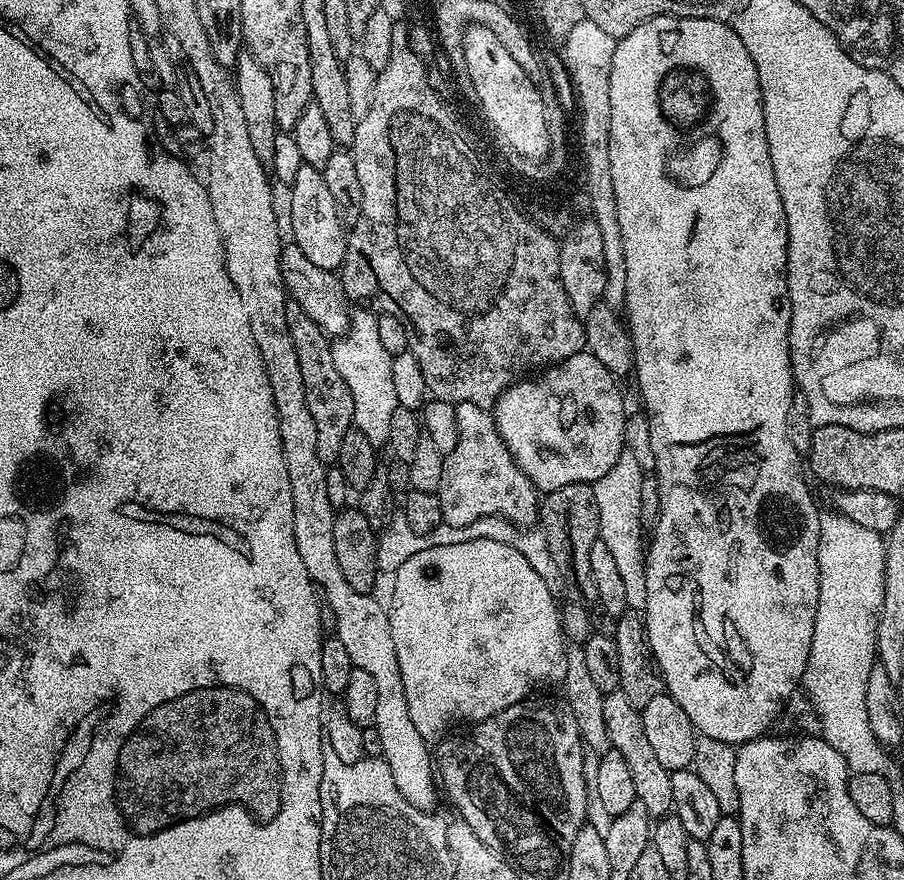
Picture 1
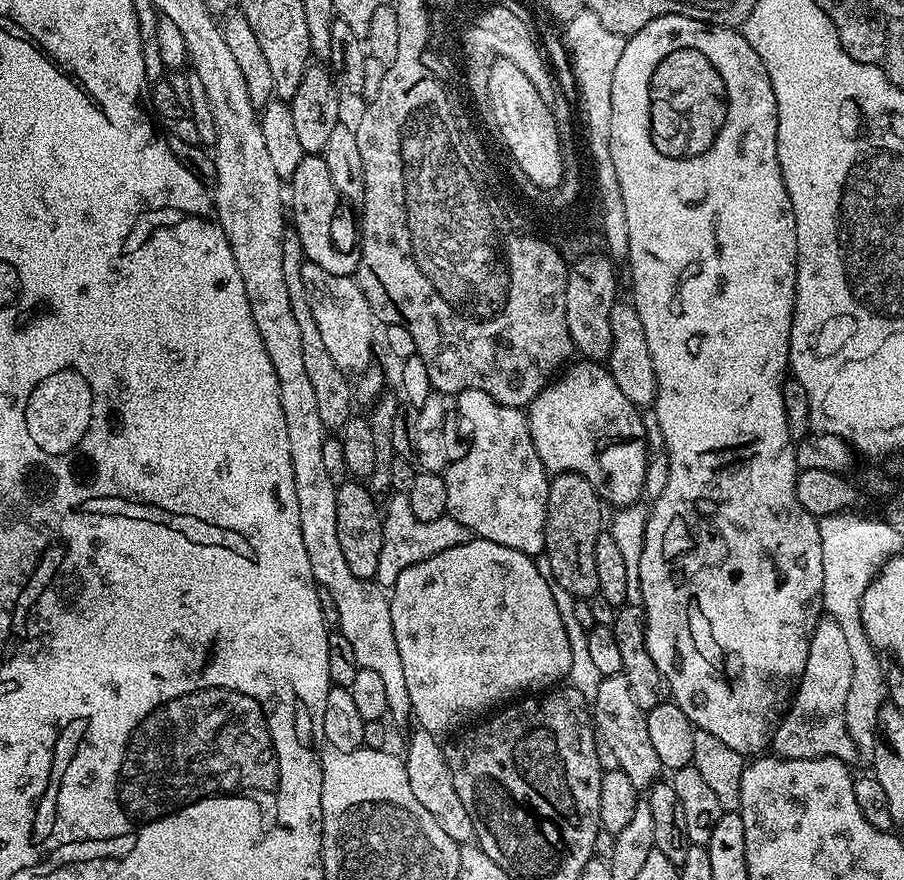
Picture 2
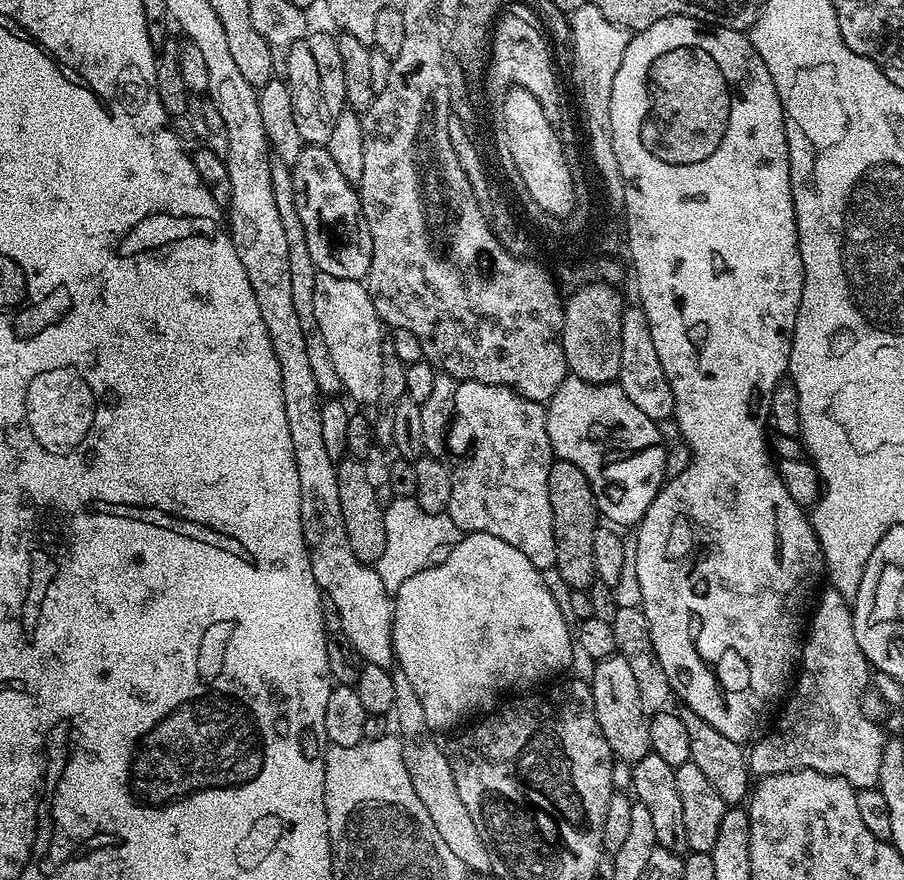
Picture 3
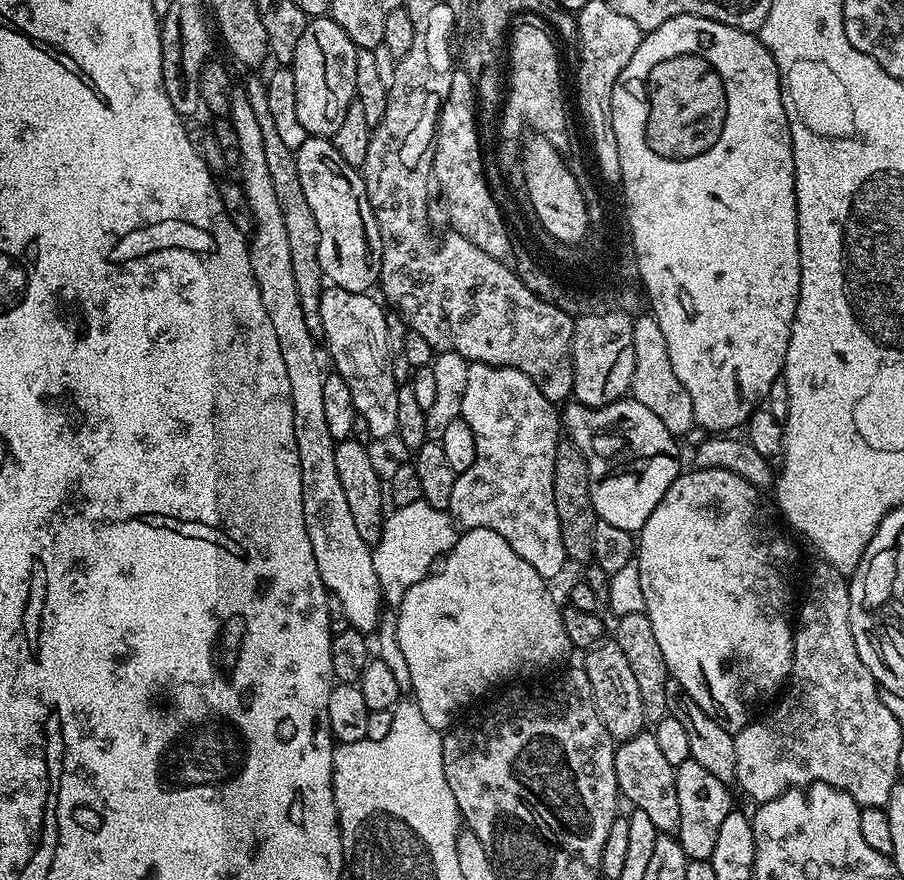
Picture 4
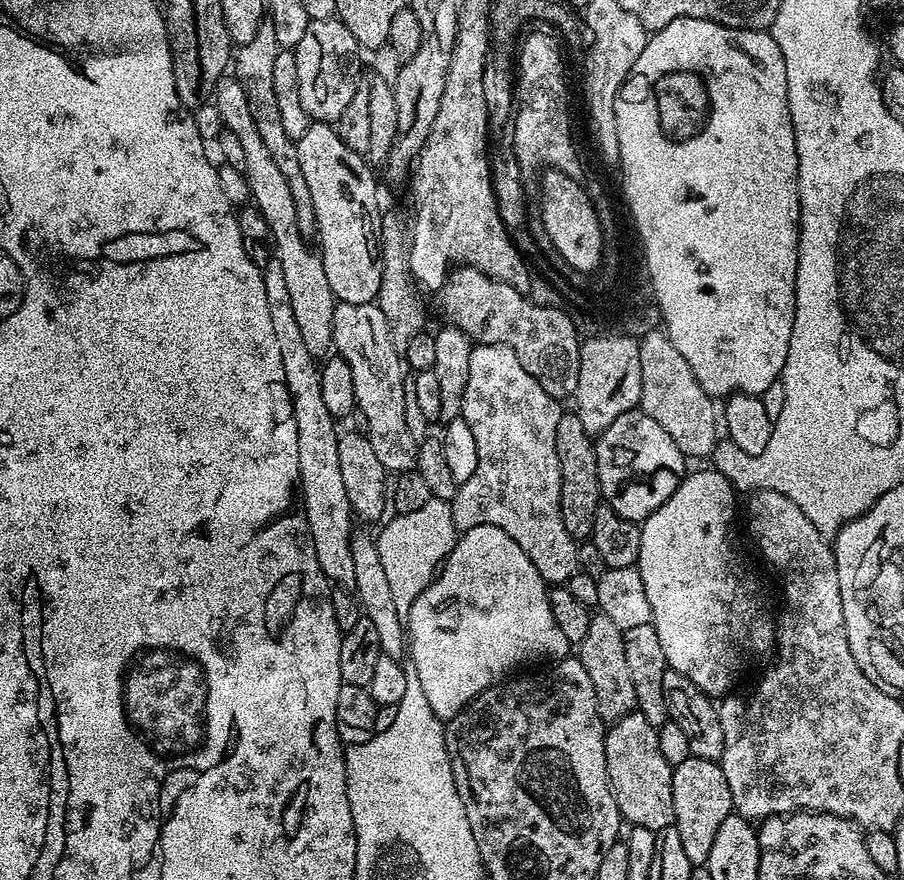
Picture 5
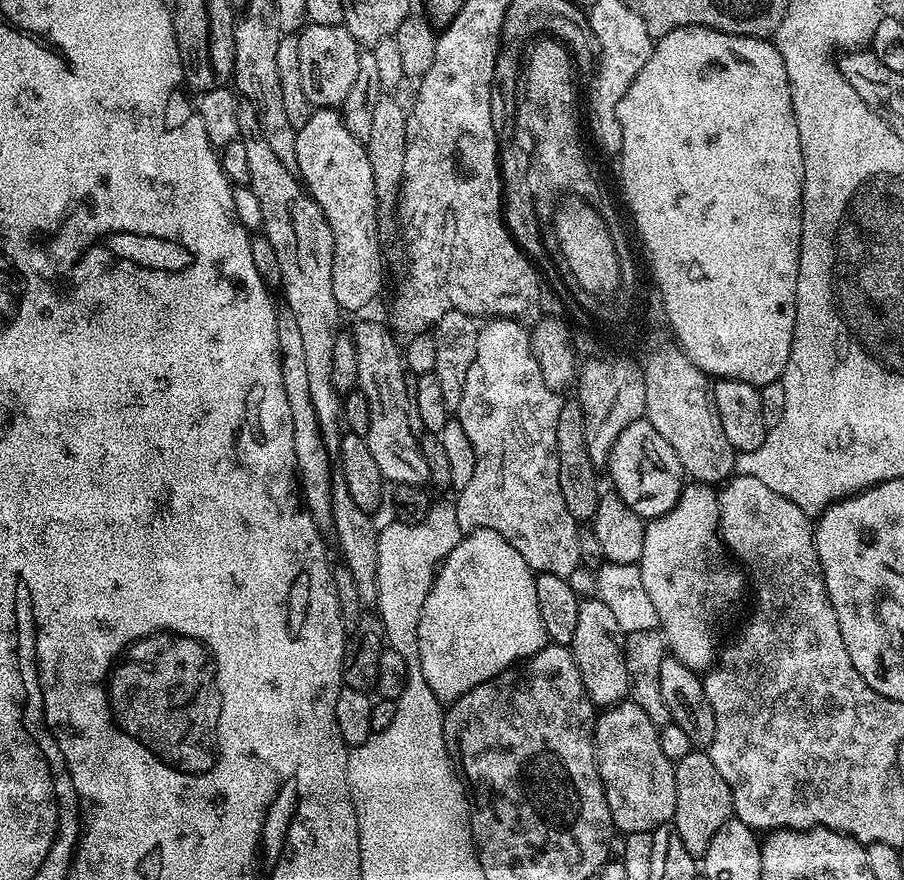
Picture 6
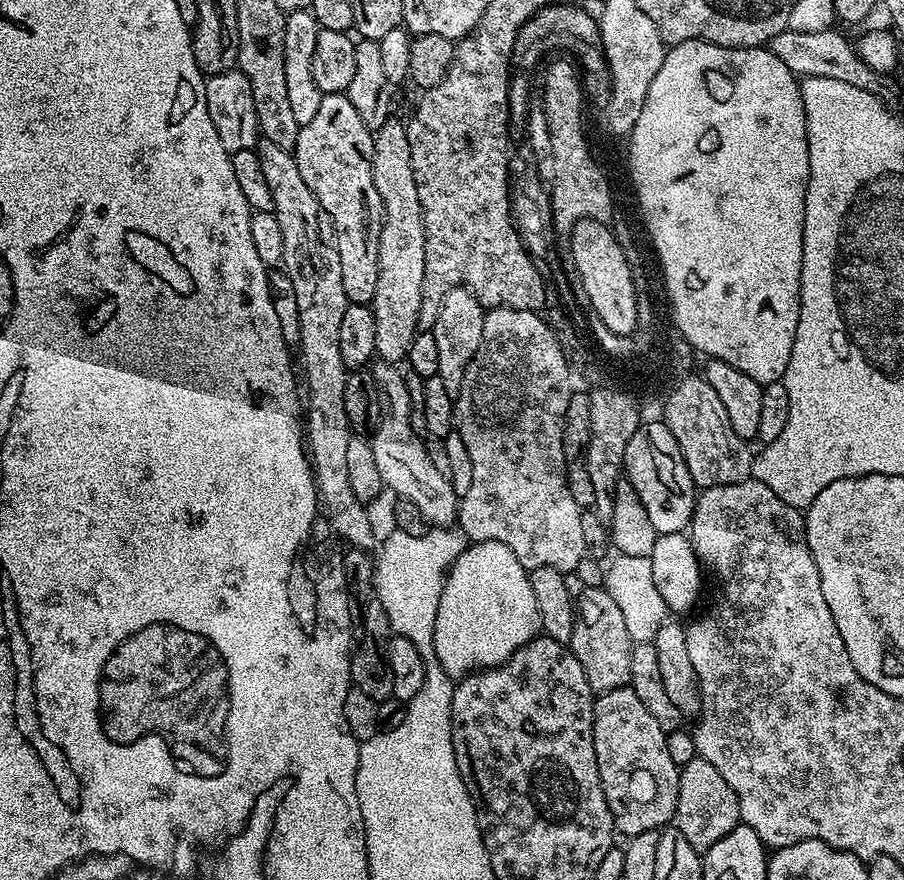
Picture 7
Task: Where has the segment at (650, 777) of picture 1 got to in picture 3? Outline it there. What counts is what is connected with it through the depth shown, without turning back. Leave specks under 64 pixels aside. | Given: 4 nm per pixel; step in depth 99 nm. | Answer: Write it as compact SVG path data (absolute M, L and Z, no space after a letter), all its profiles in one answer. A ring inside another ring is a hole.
M619 654L595 661L596 668L590 679L594 694L594 714L598 714L598 726L602 726L602 735L610 742L610 750L617 761L625 764L637 764L652 751L650 746L650 716L642 710L638 698L638 682L630 671L630 662Z

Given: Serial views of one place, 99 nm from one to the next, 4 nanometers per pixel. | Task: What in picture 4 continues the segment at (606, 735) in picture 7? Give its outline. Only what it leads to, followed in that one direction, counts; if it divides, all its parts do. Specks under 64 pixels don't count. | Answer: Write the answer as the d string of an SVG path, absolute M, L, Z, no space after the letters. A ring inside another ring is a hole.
M645 730L634 738L619 741L616 746L614 770L617 789L623 796L630 798L635 811L648 815L650 822L654 822L657 833L675 834L678 830L676 769L670 762L666 762L655 734Z

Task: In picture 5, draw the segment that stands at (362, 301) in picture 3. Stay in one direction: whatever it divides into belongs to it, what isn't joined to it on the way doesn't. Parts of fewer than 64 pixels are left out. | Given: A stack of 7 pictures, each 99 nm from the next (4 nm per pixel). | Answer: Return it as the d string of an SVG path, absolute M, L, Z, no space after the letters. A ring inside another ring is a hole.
M375 302L370 304L337 303L334 310L332 326L332 342L335 351L350 366L350 374L354 377L354 394L356 408L366 416L366 435L370 446L374 446L374 455L382 462L385 473L399 474L411 472L416 467L416 452L418 443L409 433L405 419L405 397L403 396L403 378L406 373L401 357L390 342L390 330L386 326L386 318Z

